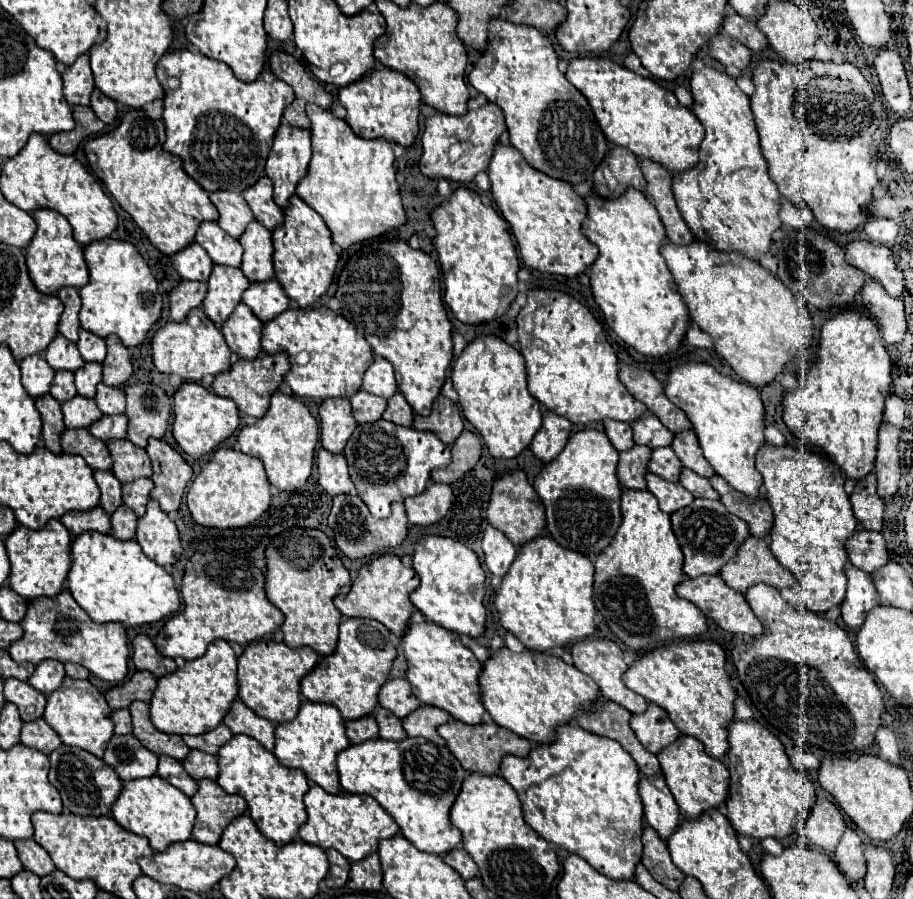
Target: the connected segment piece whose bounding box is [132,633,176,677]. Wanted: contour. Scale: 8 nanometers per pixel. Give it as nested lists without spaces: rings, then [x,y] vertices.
[[[144,633],[136,635],[132,641],[132,661],[134,661],[136,669],[140,669],[140,671],[146,669],[154,677],[162,677],[162,675],[172,673],[176,669],[174,659],[160,655],[158,649],[154,647],[152,639]]]

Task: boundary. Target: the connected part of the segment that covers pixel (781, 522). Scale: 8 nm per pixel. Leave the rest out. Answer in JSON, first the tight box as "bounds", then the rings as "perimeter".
{"bounds":[756,443,856,613],"perimeter":[[[764,443],[756,453],[756,469],[764,477],[764,487],[768,491],[768,503],[774,511],[774,525],[770,529],[770,549],[774,557],[794,573],[794,577],[800,581],[800,595],[802,603],[808,611],[824,613],[834,605],[840,605],[846,595],[846,551],[844,541],[856,531],[856,517],[852,513],[850,499],[844,491],[844,475],[842,469],[828,459],[822,459],[818,455],[805,451],[801,453],[798,449],[788,445],[774,447],[770,443]]]}

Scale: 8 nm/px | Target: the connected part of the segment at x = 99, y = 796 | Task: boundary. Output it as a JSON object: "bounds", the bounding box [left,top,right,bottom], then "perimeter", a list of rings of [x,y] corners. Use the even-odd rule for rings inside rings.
{"bounds":[50,745,122,815],"perimeter":[[[60,745],[50,753],[50,783],[60,791],[62,803],[68,811],[76,815],[108,815],[112,803],[116,801],[122,781],[116,777],[116,771],[110,769],[102,759],[96,755],[70,745]]]}

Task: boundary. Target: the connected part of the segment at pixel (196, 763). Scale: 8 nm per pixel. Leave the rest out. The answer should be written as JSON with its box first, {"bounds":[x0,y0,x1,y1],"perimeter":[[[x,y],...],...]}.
{"bounds":[182,749,218,781],"perimeter":[[[190,749],[188,757],[182,761],[182,767],[196,781],[200,781],[204,777],[206,779],[216,779],[218,777],[218,759],[216,759],[216,755],[200,753],[198,749]]]}

